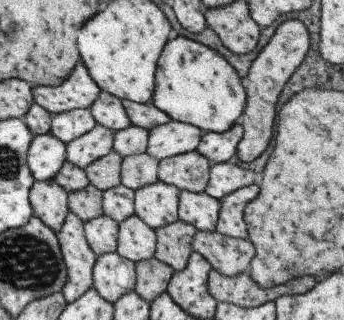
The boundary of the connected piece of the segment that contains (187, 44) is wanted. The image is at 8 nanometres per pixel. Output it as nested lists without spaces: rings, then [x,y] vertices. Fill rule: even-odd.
[[[187,34],[173,35],[164,46],[155,71],[154,105],[172,120],[195,125],[202,131],[228,131],[244,111],[247,93],[239,73],[215,49],[190,39]]]

